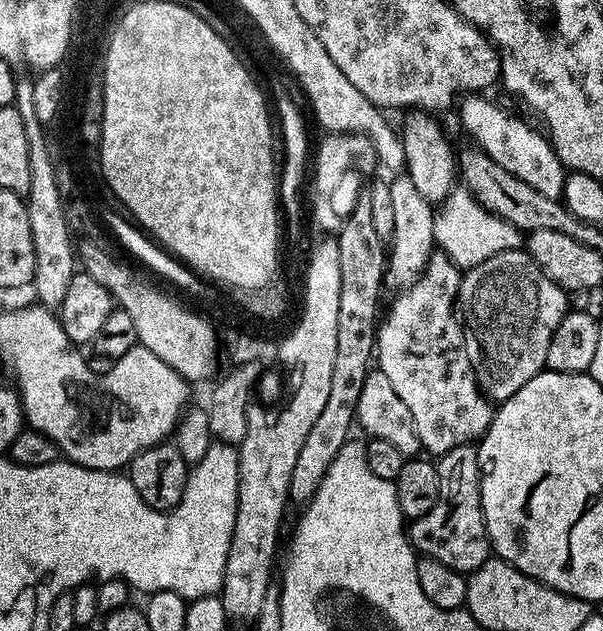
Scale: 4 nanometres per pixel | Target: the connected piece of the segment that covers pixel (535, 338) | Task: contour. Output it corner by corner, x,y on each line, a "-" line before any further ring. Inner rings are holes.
524,250
499,252
461,275
456,295
458,312
476,331
488,371
479,381
489,401
509,400
530,378
545,371
546,350
550,350
550,338
554,338
558,322
570,310
568,300
569,293
542,274
538,262
531,260

